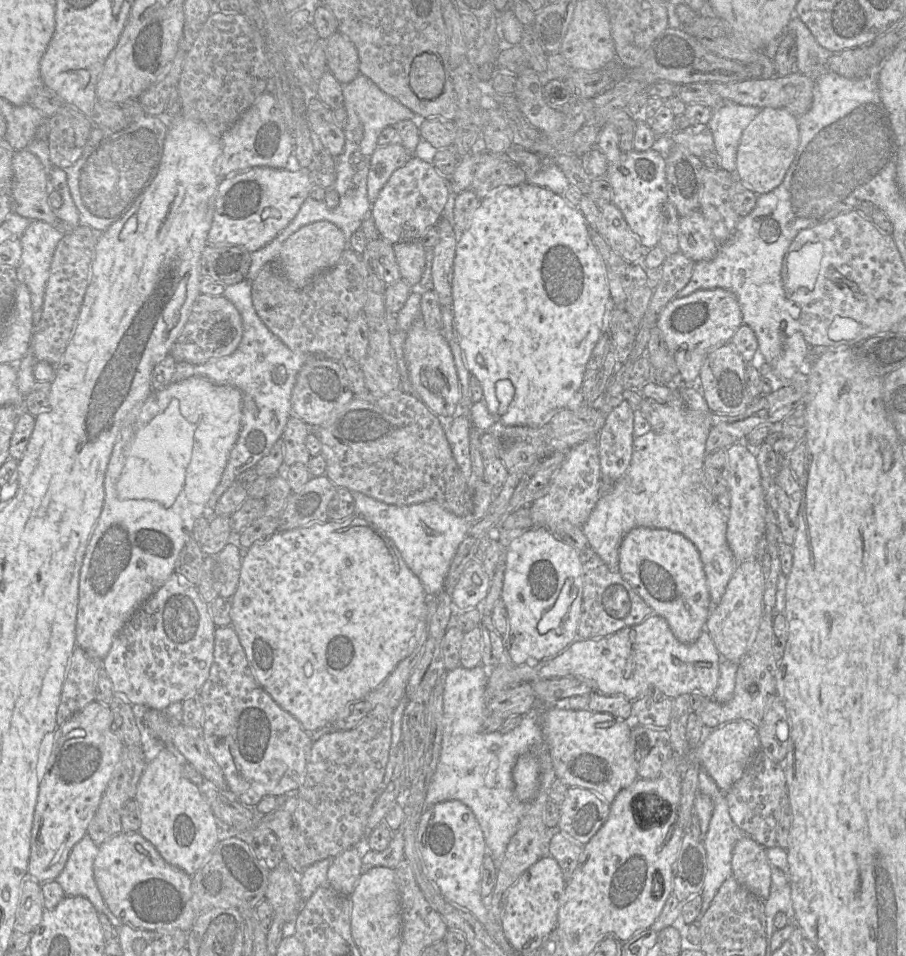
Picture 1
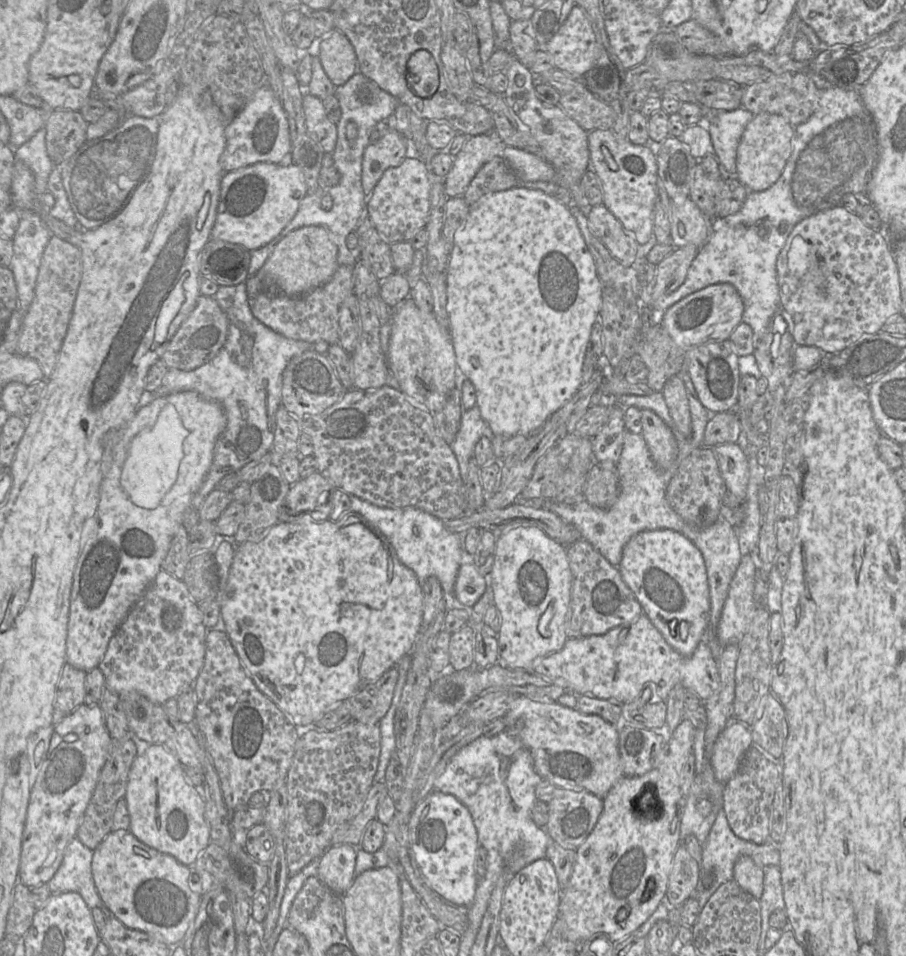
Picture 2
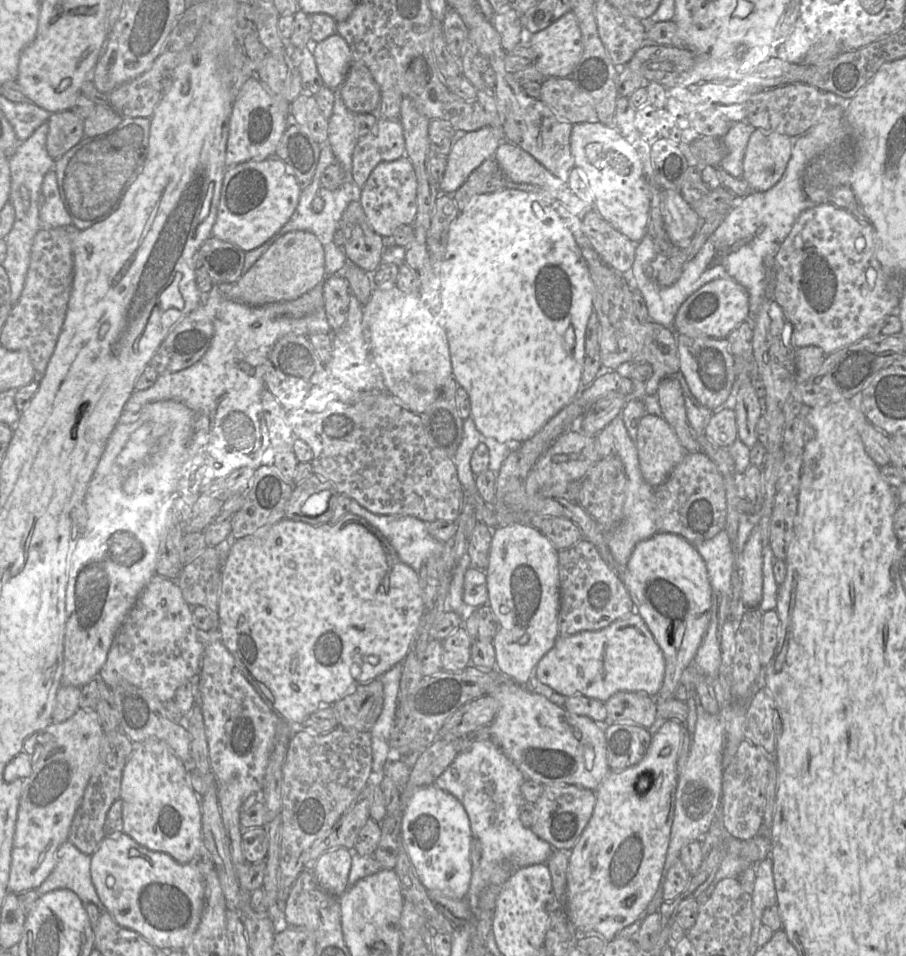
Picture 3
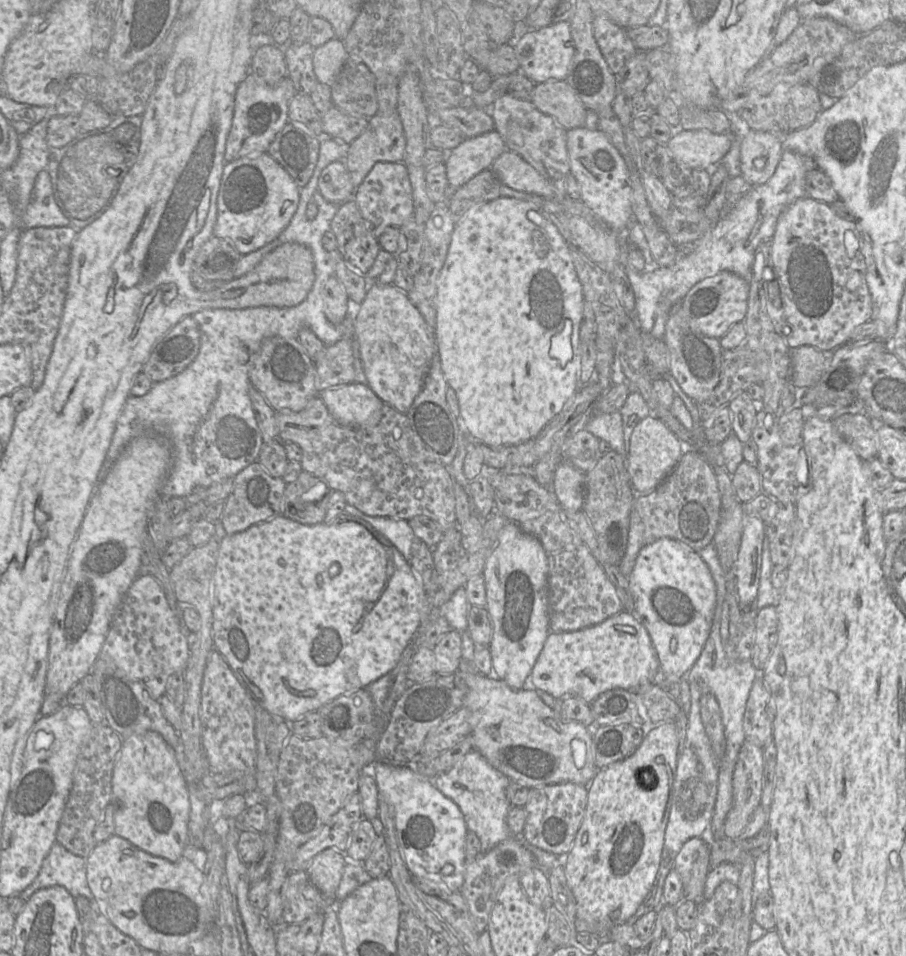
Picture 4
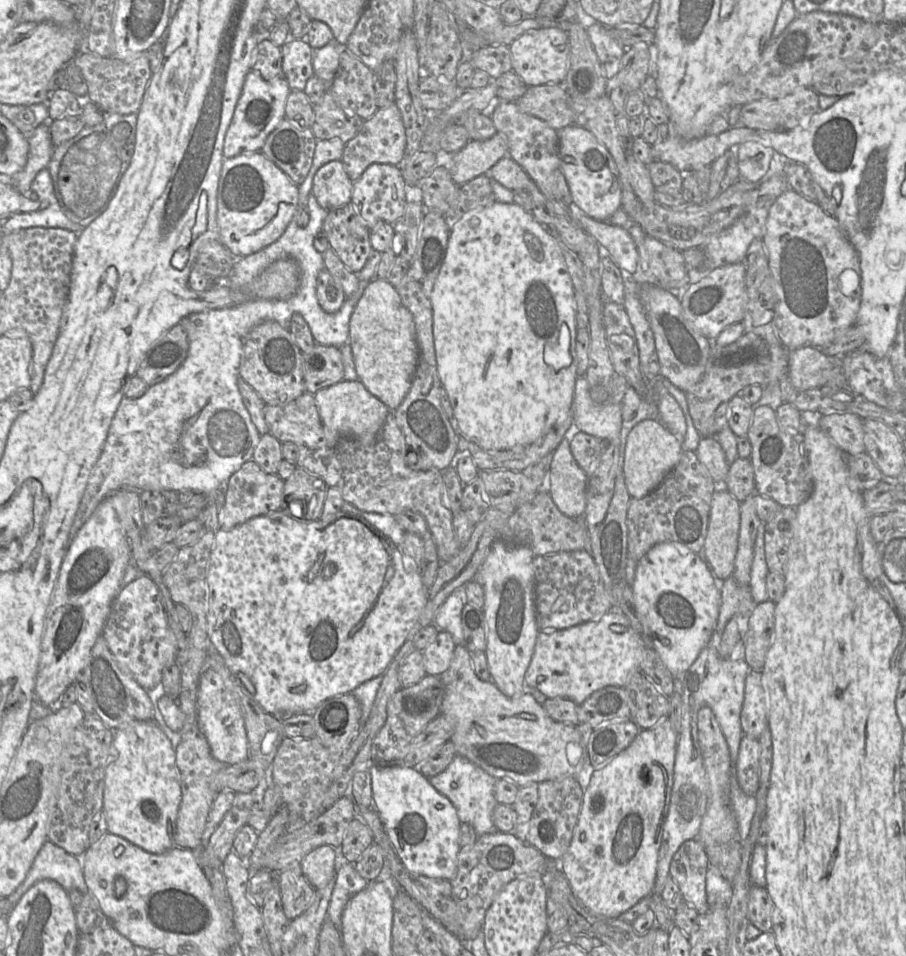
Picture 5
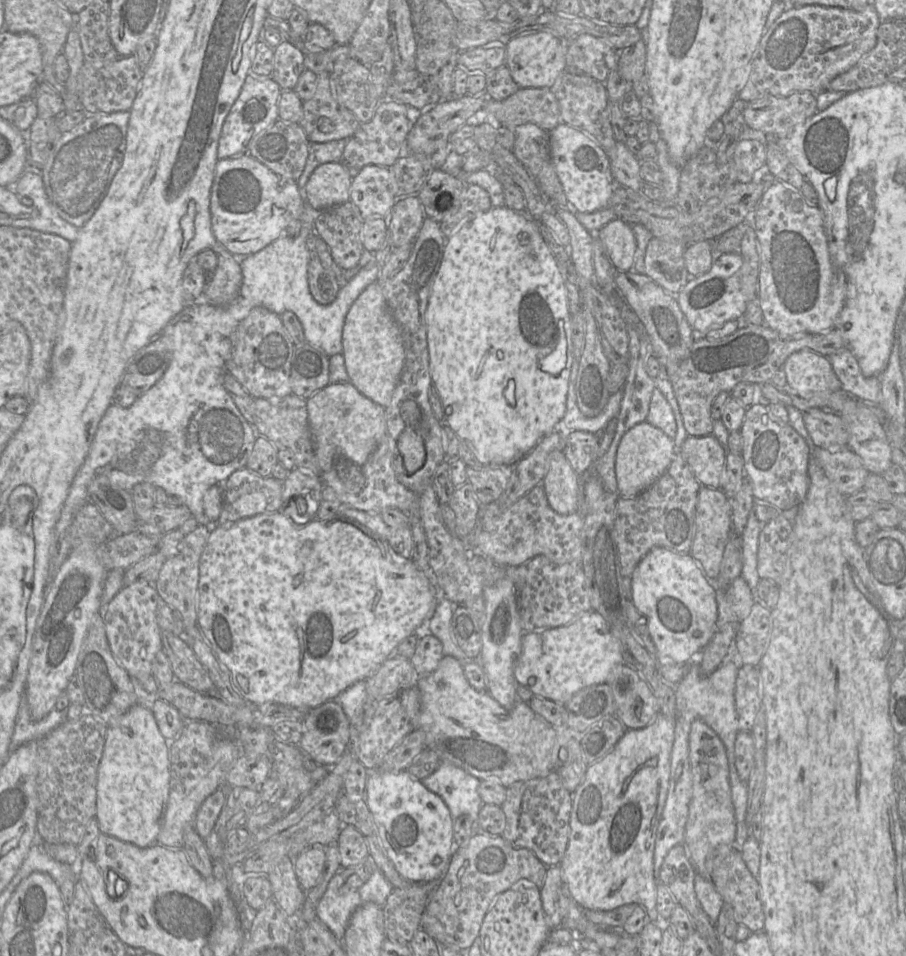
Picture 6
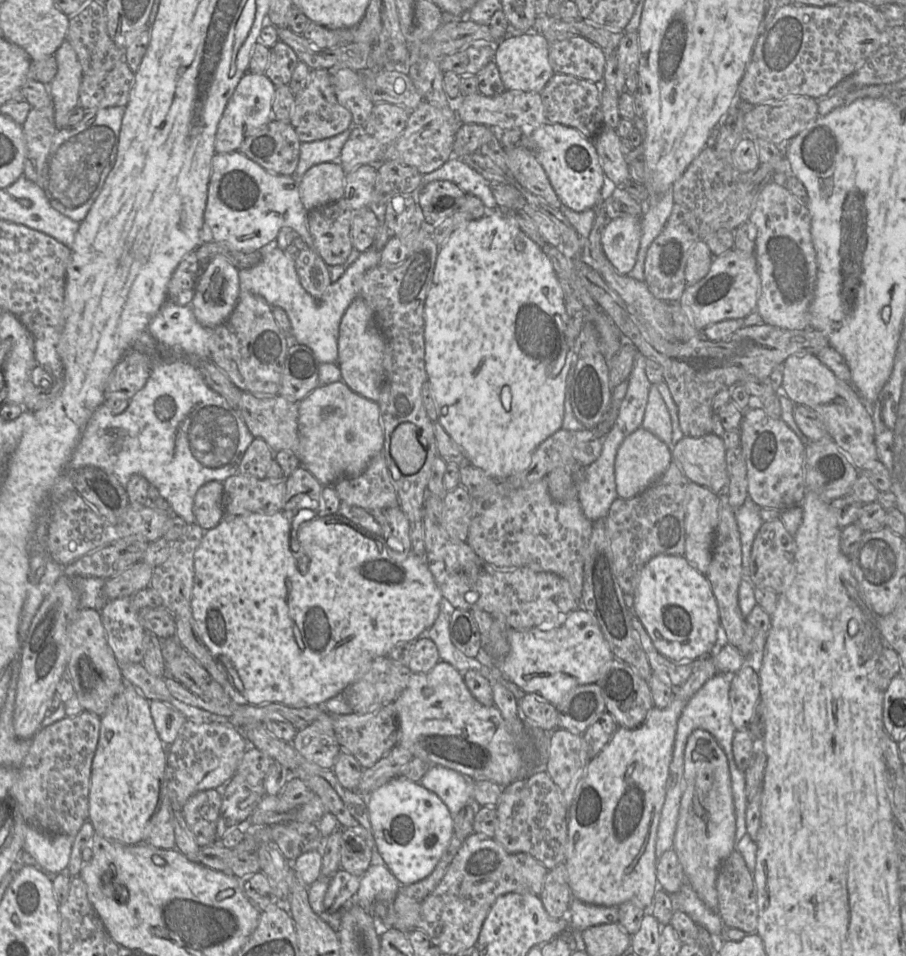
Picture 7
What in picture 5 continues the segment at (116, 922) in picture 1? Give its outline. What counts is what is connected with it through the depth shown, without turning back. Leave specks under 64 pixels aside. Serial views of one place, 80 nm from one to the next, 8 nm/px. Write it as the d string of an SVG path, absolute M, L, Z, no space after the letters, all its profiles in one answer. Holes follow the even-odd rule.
M46 841L35 857L25 880L7 899L15 906L29 888L44 879L57 882L67 892L77 890L81 894L88 893L81 857L75 857L54 843Z

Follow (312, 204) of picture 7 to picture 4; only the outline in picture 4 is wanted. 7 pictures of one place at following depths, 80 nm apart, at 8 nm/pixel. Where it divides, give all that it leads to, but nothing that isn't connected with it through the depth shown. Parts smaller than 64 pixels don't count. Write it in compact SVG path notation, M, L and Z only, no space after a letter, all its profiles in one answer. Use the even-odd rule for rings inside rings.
M336 160L328 164L322 170L317 186L325 200L339 204L353 199L356 188L344 160Z

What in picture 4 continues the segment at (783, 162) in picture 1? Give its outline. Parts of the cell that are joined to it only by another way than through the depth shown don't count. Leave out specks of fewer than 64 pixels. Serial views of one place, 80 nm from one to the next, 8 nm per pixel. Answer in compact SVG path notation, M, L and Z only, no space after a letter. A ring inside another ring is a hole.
M748 129L740 147L741 176L753 186L766 183L783 154L780 135Z

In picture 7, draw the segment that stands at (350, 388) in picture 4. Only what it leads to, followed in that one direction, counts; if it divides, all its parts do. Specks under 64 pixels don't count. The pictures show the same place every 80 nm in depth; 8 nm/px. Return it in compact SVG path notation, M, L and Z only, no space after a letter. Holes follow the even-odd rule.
M342 381L319 385L298 402L298 432L299 467L307 469L323 486L333 486L342 478L361 475L370 461L383 450L384 433L378 404L353 392Z

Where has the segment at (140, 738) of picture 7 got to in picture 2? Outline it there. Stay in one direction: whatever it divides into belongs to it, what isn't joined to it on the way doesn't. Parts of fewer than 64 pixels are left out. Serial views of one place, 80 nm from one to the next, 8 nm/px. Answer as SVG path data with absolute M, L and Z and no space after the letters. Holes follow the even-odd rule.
M149 743L150 746L148 749L142 754L137 755L134 759L132 766L129 771L128 776L128 783L127 783L127 789L124 799L127 802L127 808L130 815L130 827L129 831L142 843L145 845L158 850L161 853L168 854L172 857L174 857L179 863L181 863L184 866L192 867L198 856L207 848L207 846L211 843L210 842L210 827L208 822L205 819L205 801L204 799L199 795L196 788L193 786L193 784L188 781L187 777L184 774L183 766L179 762L176 756L174 756L169 750L167 750L163 745L159 744L153 744Z

